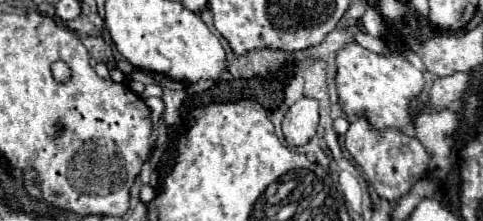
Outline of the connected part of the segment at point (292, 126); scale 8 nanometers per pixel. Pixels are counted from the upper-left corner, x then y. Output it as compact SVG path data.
M303 97L293 107L289 107L283 119L283 135L289 145L301 147L315 135L317 123L319 123L319 103L311 97Z

